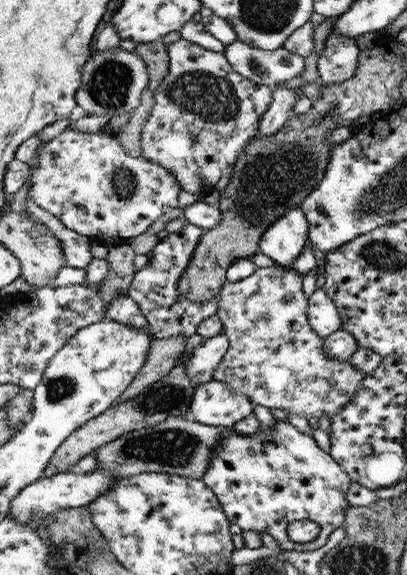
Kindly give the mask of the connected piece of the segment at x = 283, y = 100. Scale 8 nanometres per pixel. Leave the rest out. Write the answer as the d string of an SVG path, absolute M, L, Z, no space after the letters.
M283 82L273 88L273 102L260 120L257 136L267 137L278 132L290 118L295 107L295 92L293 88L284 87Z

